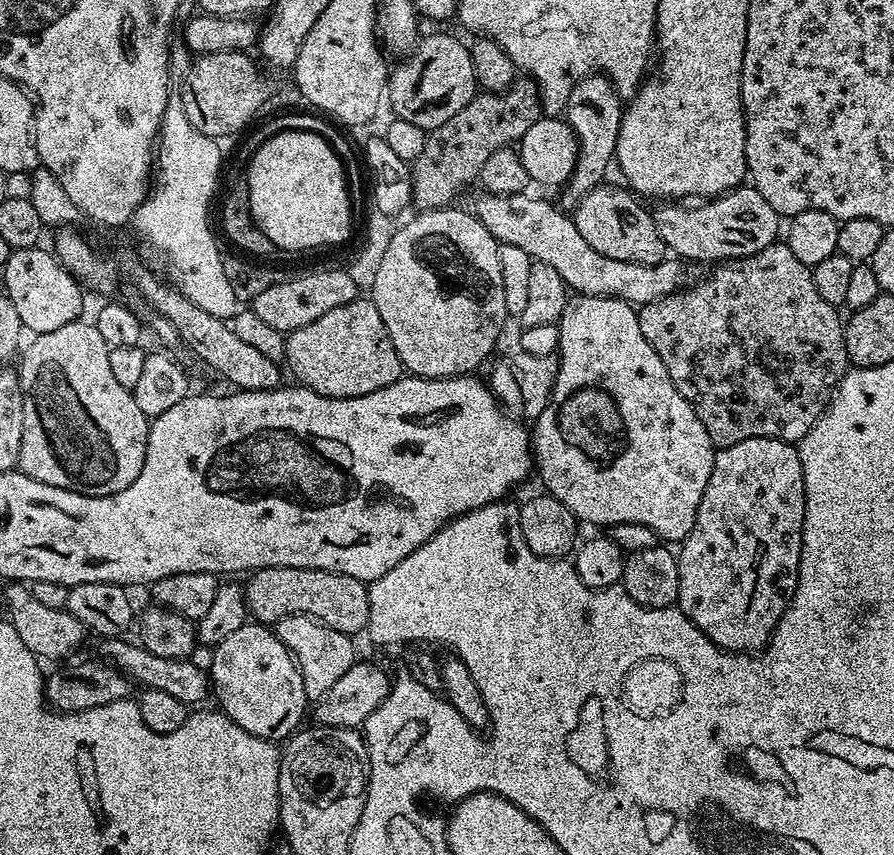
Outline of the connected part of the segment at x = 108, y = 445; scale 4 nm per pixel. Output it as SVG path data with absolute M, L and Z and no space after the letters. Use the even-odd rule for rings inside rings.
M79 319L73 324L58 326L58 330L39 333L33 339L36 341L29 348L27 345L19 357L25 417L18 468L38 482L57 484L59 488L87 496L109 496L126 490L126 486L138 478L146 458L150 418L138 410L132 390L115 380L110 371L109 348L102 342L95 323L84 323Z

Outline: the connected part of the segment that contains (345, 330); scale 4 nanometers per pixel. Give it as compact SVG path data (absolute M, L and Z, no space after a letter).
M368 298L351 300L349 304L330 310L330 314L322 314L322 318L314 318L310 326L302 326L287 333L284 341L284 360L286 368L288 364L289 370L300 379L297 381L303 387L330 398L354 398L362 394L374 394L374 390L382 390L402 376L398 350L394 350L394 342L390 342L390 334L382 322L382 314L378 314L378 310Z

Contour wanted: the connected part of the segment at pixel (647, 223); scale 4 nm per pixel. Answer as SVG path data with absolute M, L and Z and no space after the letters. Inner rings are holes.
M605 182L590 190L581 200L577 200L574 219L578 226L578 234L586 238L586 243L598 254L606 254L606 258L618 258L618 262L638 262L639 264L657 264L666 258L666 249L658 234L658 226L654 226L651 211L643 208L641 197L619 183Z

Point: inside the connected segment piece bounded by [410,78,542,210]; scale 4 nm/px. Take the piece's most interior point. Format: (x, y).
(454, 153)

